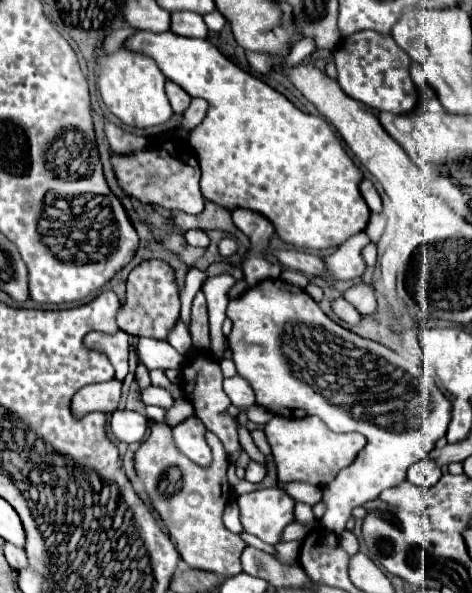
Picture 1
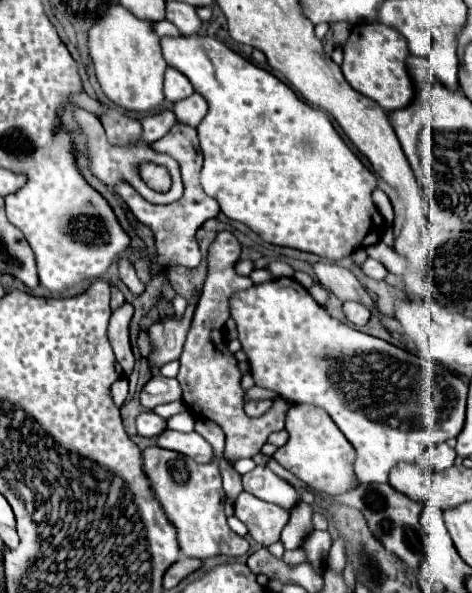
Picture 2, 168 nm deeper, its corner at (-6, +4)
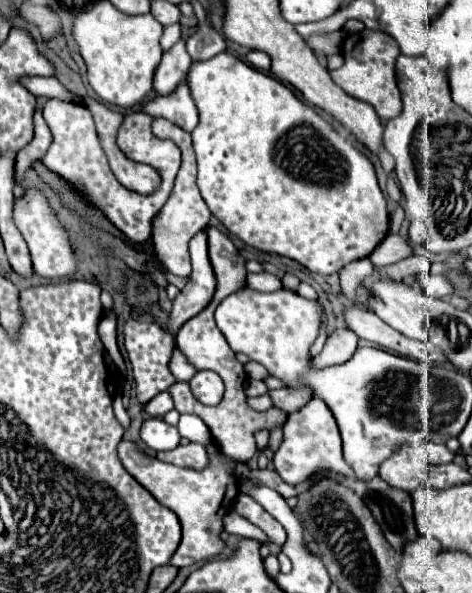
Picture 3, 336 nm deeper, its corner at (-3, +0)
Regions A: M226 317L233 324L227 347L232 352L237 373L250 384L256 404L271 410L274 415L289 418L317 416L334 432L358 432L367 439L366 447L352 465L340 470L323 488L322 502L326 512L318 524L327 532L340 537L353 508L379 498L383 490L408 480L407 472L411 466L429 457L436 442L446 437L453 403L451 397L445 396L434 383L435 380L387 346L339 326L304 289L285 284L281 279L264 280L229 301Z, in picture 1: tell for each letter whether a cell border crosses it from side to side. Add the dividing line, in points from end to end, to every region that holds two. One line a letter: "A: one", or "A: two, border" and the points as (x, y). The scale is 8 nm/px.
A: one

